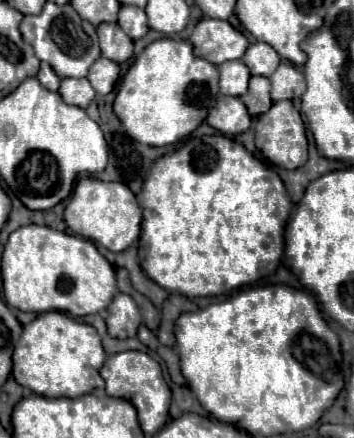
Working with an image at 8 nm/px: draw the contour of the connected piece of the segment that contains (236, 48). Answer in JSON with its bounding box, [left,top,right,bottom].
[189,19,249,65]

